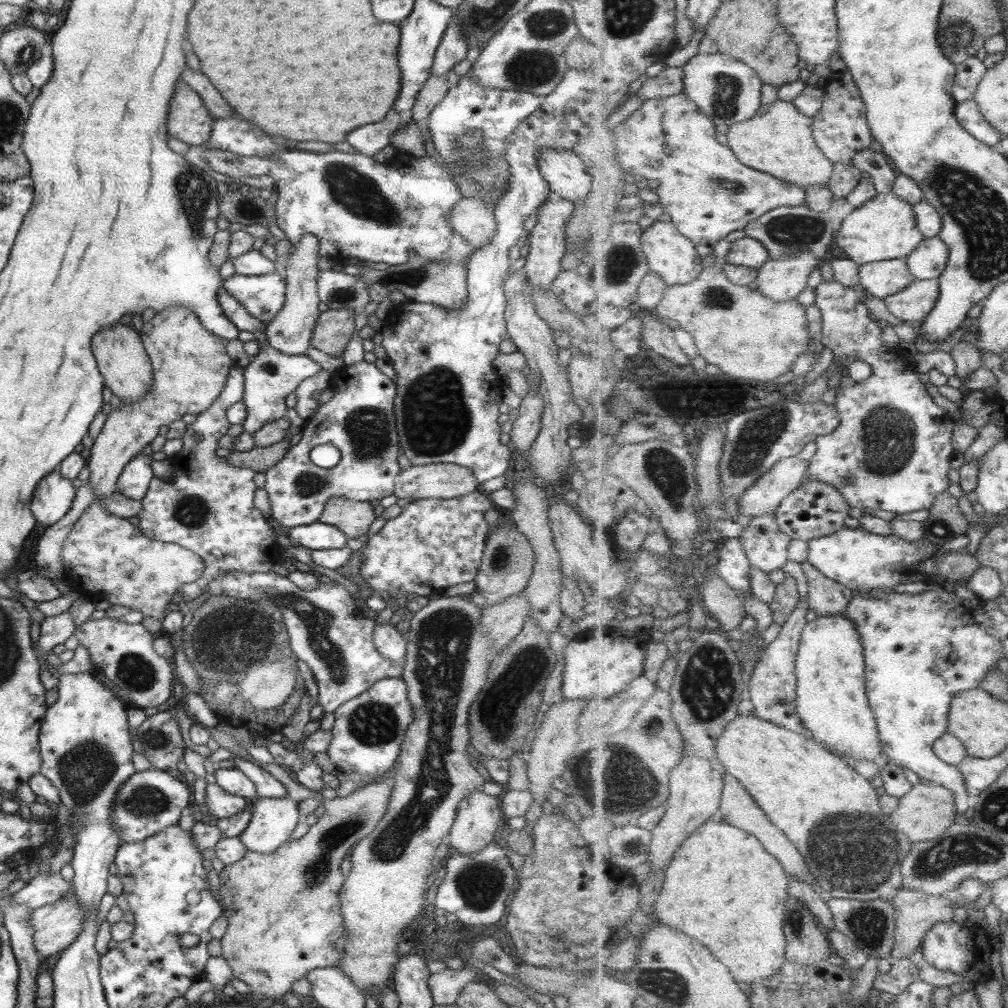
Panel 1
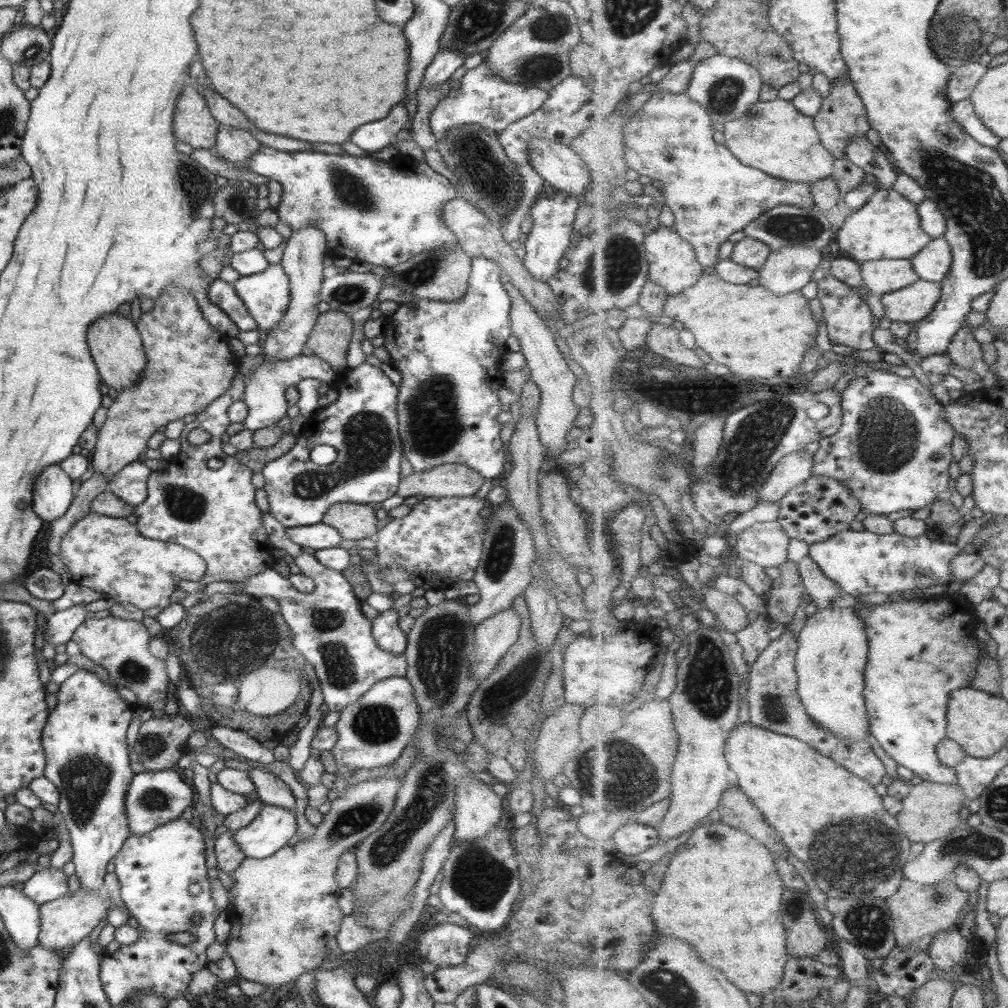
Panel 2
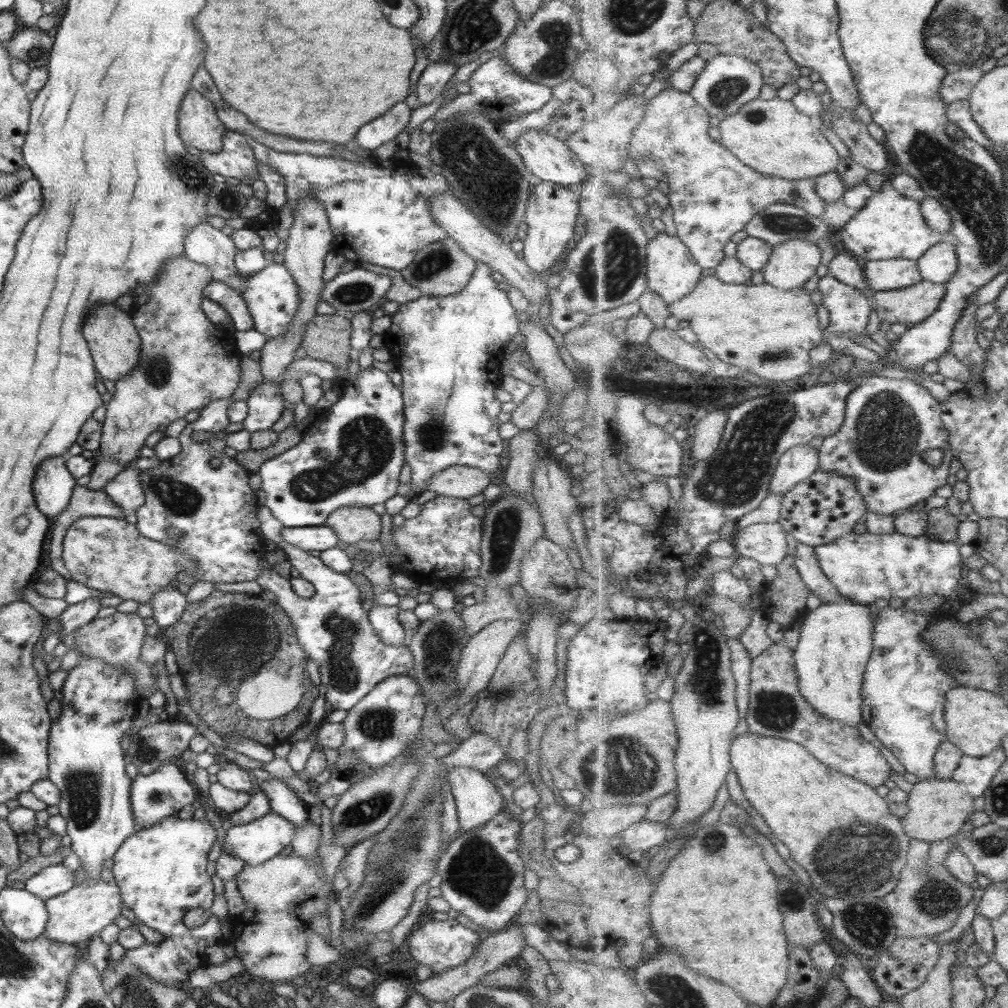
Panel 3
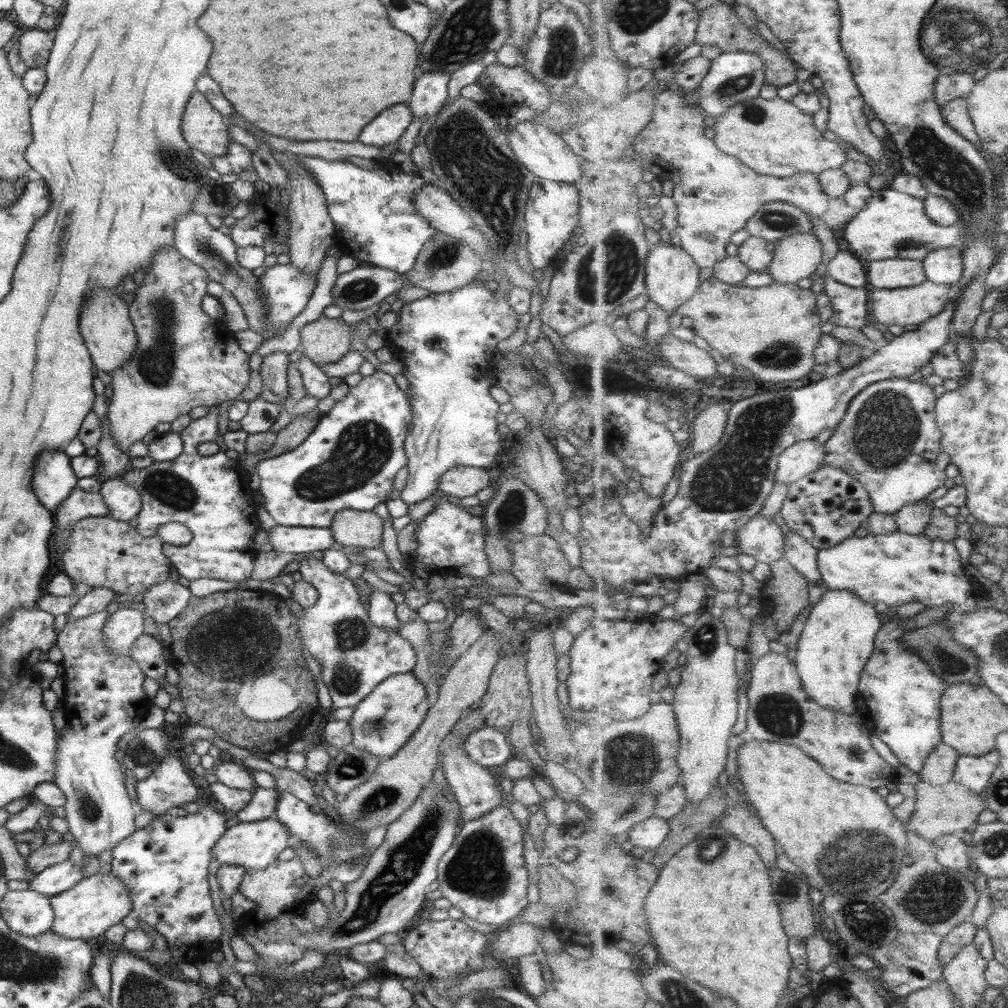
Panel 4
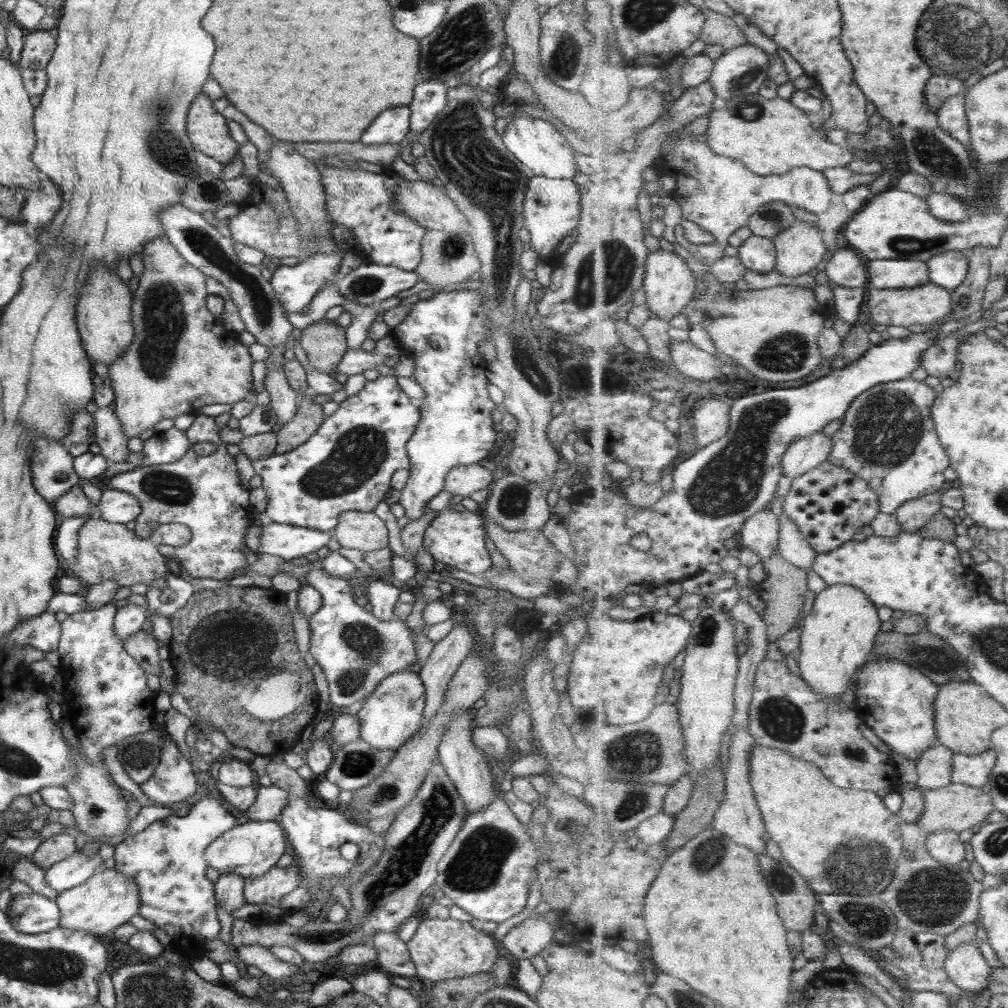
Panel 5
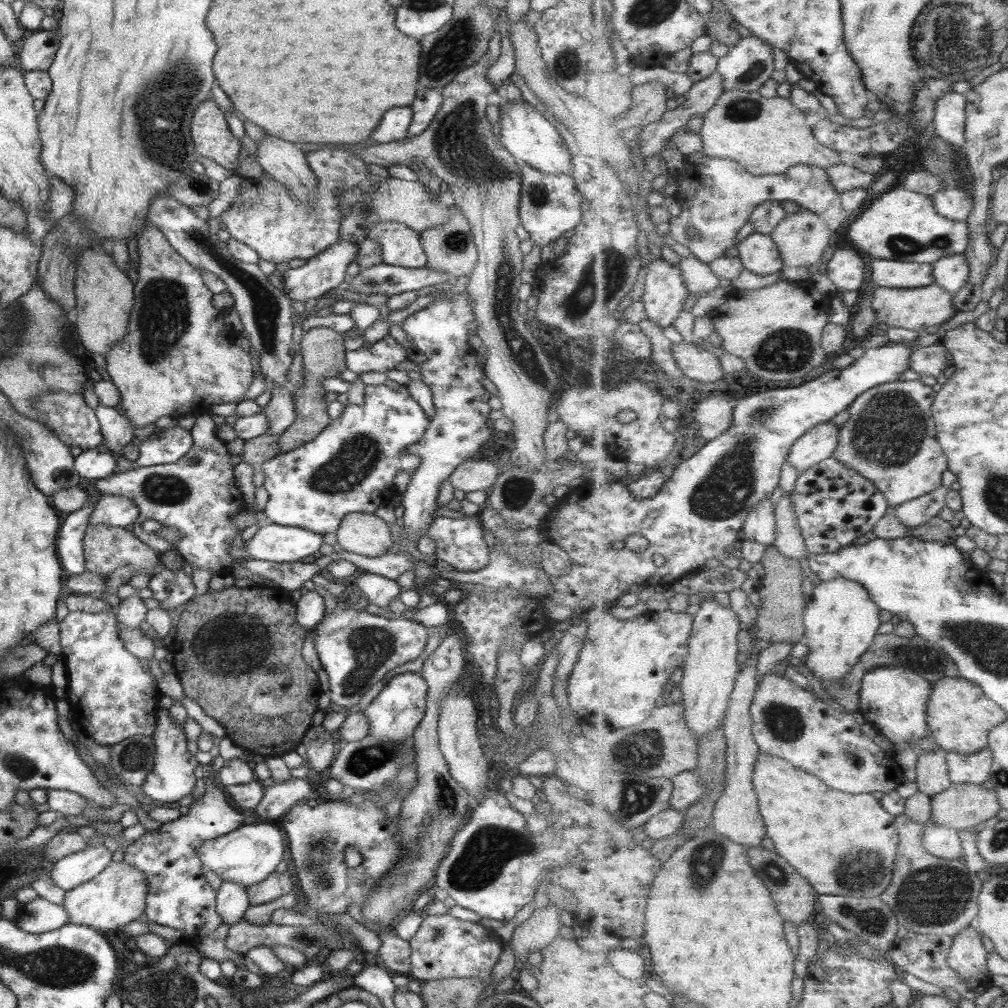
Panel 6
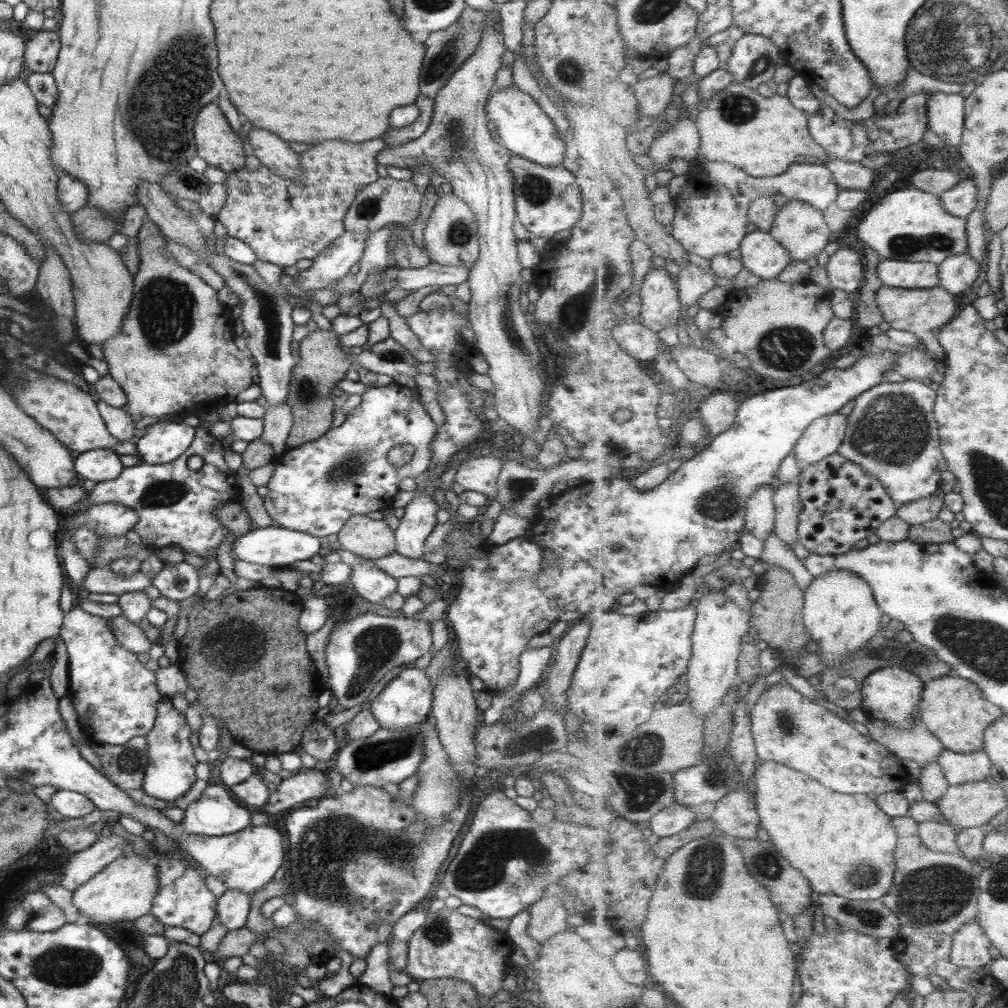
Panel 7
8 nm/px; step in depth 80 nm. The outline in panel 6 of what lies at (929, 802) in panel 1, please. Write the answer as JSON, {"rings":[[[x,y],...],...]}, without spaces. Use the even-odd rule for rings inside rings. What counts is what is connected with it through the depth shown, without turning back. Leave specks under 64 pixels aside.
{"rings":[[[955,783],[947,790],[932,796],[931,800],[932,820],[929,823],[936,824],[937,826],[951,827],[959,831],[971,830],[977,824],[984,823],[986,820],[991,820],[991,818],[996,818],[995,816],[997,816],[999,810],[1004,812],[997,791],[992,788],[987,788],[985,784]]]}

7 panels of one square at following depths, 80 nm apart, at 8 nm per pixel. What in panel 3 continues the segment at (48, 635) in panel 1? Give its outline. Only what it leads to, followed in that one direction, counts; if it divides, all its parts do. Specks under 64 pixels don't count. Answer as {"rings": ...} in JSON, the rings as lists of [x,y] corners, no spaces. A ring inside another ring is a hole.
{"rings":[[[93,596],[83,602],[73,602],[67,605],[67,608],[57,616],[57,622],[61,625],[59,630],[59,641],[65,639],[65,635],[88,624],[97,614],[100,606],[101,596]]]}

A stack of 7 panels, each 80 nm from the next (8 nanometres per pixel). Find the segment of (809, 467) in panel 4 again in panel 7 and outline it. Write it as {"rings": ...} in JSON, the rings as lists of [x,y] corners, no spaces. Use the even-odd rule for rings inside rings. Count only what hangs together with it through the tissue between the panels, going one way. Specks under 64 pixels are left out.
{"rings":[[[828,414],[813,421],[796,444],[794,454],[798,464],[815,464],[838,452],[846,437],[848,416]]]}

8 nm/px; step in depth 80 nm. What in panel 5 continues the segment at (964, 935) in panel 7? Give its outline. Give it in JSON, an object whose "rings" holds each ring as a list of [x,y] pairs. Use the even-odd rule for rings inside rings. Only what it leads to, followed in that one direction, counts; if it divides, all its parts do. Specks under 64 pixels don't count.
{"rings":[[[975,940],[950,951],[945,960],[945,970],[957,986],[977,995],[985,992],[989,986],[987,978],[992,974],[992,967]]]}

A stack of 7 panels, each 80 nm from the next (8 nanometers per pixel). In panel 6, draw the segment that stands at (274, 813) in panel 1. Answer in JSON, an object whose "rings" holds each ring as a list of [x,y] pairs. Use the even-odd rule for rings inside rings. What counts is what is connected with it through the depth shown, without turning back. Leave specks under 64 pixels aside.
{"rings":[[[257,820],[251,824],[243,823],[213,840],[206,840],[196,848],[196,855],[204,870],[214,872],[222,882],[233,882],[247,888],[263,882],[274,872],[275,866],[283,858],[283,838],[275,824]]]}

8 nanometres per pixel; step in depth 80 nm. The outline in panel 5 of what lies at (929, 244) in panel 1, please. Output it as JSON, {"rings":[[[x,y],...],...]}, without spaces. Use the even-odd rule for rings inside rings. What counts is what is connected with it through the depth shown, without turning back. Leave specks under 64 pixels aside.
{"rings":[[[951,251],[929,260],[929,274],[931,280],[954,291],[967,278],[969,260],[967,253]]]}

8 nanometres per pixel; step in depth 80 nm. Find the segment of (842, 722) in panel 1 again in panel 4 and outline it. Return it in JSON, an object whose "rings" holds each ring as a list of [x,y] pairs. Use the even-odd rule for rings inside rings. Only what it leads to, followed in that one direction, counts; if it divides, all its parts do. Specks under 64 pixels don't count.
{"rings":[[[828,590],[820,597],[819,602],[812,609],[803,633],[796,648],[796,659],[794,662],[798,668],[798,674],[806,693],[821,706],[832,708],[837,712],[845,714],[856,714],[858,712],[858,693],[860,690],[861,674],[869,659],[872,658],[877,634],[883,628],[883,622],[879,618],[873,604],[869,604],[857,594],[847,590]]]}

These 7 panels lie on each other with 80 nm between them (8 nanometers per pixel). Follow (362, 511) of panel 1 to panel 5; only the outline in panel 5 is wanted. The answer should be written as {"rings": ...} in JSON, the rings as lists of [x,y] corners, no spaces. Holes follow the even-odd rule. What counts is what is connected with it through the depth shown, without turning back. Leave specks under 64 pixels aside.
{"rings":[[[372,512],[341,513],[333,532],[341,548],[355,548],[364,553],[387,546],[387,529]]]}

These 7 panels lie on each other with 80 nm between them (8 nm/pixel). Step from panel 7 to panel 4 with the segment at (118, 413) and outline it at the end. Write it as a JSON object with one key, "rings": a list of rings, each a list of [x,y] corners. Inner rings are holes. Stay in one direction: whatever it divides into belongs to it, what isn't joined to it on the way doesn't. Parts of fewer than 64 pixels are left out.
{"rings":[[[102,416],[99,420],[102,437],[96,446],[96,453],[99,454],[96,474],[99,484],[101,484],[110,478],[124,476],[130,457],[127,453],[120,451],[120,448],[116,446],[116,442],[114,442],[112,436],[108,433],[107,417]]]}

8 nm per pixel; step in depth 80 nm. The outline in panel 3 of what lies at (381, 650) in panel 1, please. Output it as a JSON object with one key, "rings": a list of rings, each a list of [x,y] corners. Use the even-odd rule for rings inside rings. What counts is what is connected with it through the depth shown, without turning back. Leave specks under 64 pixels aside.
{"rings":[[[373,603],[368,612],[368,620],[373,628],[373,633],[381,643],[390,646],[402,646],[405,630],[397,620],[397,608],[379,606]]]}

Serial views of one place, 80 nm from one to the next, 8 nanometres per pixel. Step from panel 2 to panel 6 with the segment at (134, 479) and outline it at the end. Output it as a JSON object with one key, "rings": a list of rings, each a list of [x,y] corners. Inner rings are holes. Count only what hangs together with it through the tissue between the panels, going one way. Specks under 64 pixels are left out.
{"rings":[[[101,495],[88,520],[88,525],[121,527],[132,524],[138,508],[129,498],[117,495]]]}

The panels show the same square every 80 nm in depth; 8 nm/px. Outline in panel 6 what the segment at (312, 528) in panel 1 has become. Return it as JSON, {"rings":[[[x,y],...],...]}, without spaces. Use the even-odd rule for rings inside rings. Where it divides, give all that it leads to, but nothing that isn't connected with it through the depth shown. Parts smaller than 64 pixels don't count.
{"rings":[[[270,523],[258,528],[253,537],[244,543],[244,550],[255,560],[295,562],[309,554],[317,556],[321,542],[322,534]]]}

